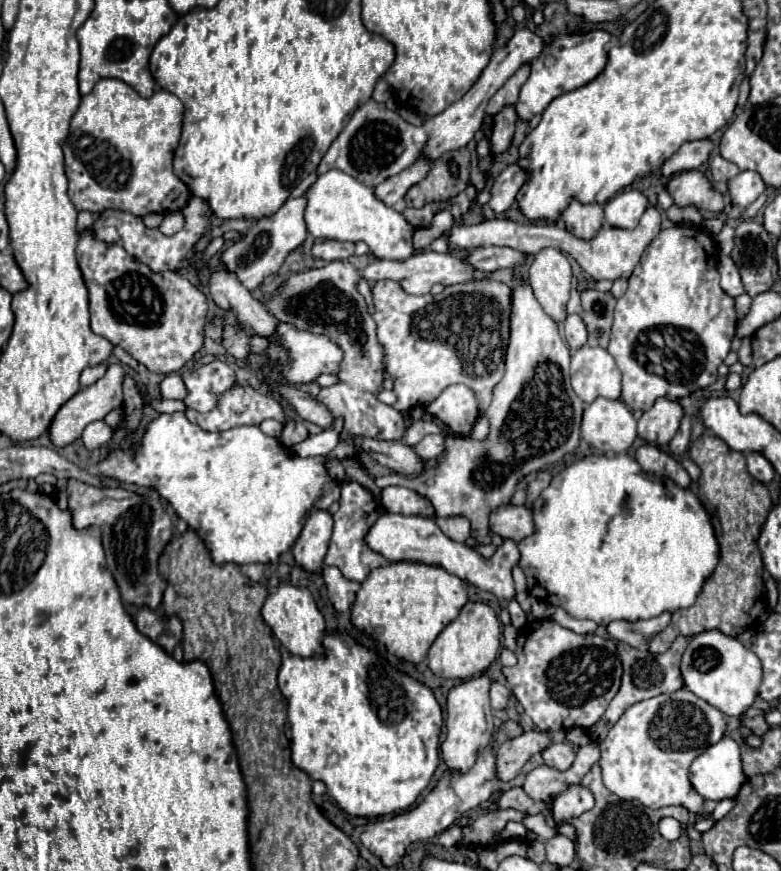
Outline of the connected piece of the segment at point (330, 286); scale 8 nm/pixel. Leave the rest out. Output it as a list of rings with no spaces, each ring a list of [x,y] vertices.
[[[333,261],[323,269],[309,269],[293,275],[283,287],[273,291],[273,299],[267,307],[277,319],[313,333],[327,333],[341,345],[341,383],[323,387],[317,401],[323,403],[335,417],[345,417],[345,433],[349,431],[353,435],[399,441],[405,435],[403,415],[375,397],[375,391],[381,389],[383,383],[383,351],[375,339],[375,321],[367,313],[363,295],[357,291],[357,281],[359,271],[351,263]]]

